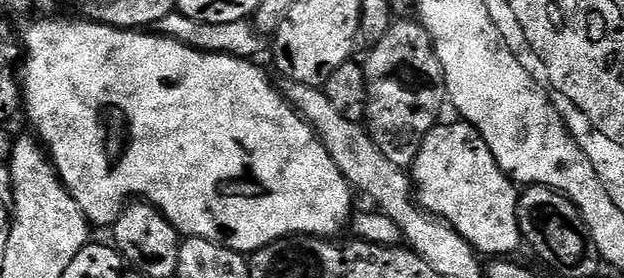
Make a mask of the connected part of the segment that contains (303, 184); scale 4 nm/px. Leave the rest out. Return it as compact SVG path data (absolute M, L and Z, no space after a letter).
M37 19L27 29L27 34L23 37L23 45L27 48L27 70L21 73L21 97L25 102L25 113L27 109L27 117L31 120L31 125L36 129L38 140L45 146L51 162L55 165L55 170L59 172L59 178L63 180L63 185L73 195L73 199L77 199L77 207L81 207L81 211L87 216L87 220L91 222L92 226L99 227L99 225L107 225L107 227L114 226L115 220L122 215L125 206L132 199L143 198L155 208L162 211L165 219L169 219L169 223L173 223L173 227L184 238L200 237L201 239L209 239L218 245L229 247L233 251L250 255L256 253L257 250L263 249L269 243L279 241L282 237L289 237L292 235L306 235L309 237L325 237L328 239L335 239L340 236L339 232L343 228L348 228L349 222L353 217L353 208L351 209L351 196L353 190L347 181L341 175L341 171L337 167L337 163L333 163L333 159L329 155L329 151L325 151L325 147L319 142L319 137L312 131L309 122L304 121L301 114L290 103L287 98L283 96L282 92L274 85L273 82L267 78L267 73L263 69L258 69L254 60L247 60L245 58L232 57L229 54L221 53L207 53L201 50L194 49L191 46L185 46L173 38L155 36L151 31L128 31L125 29L116 29L113 25L101 25L90 19L78 19L79 21L55 21L57 19Z

